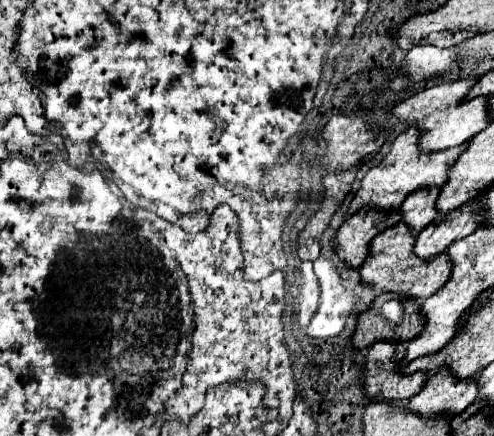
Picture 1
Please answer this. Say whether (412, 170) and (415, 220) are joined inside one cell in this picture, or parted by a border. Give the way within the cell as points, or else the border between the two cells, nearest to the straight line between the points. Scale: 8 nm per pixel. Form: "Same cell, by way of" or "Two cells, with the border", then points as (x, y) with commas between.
Two cells, with the border (398, 211), (401, 208), (402, 202), (409, 196), (409, 193), (421, 189), (421, 187), (440, 186)

